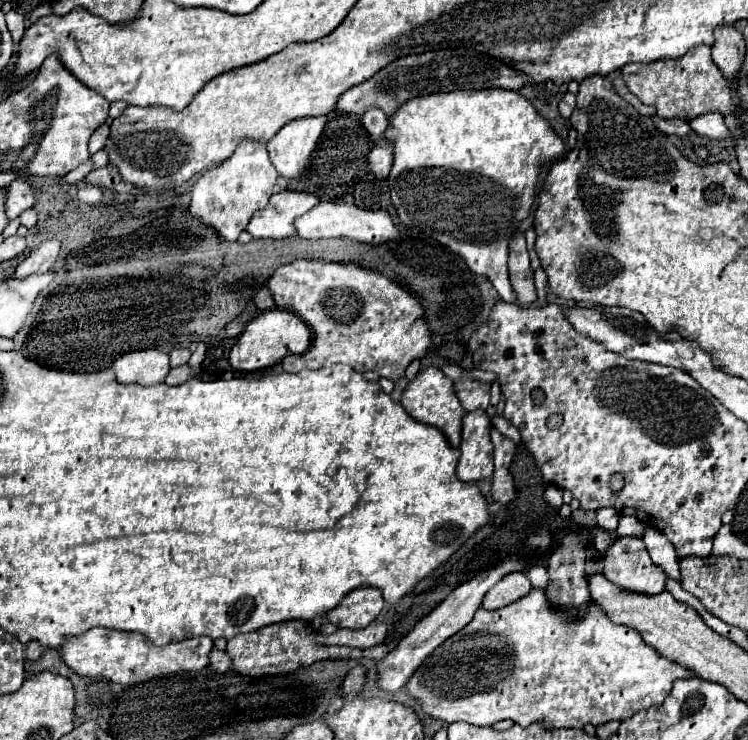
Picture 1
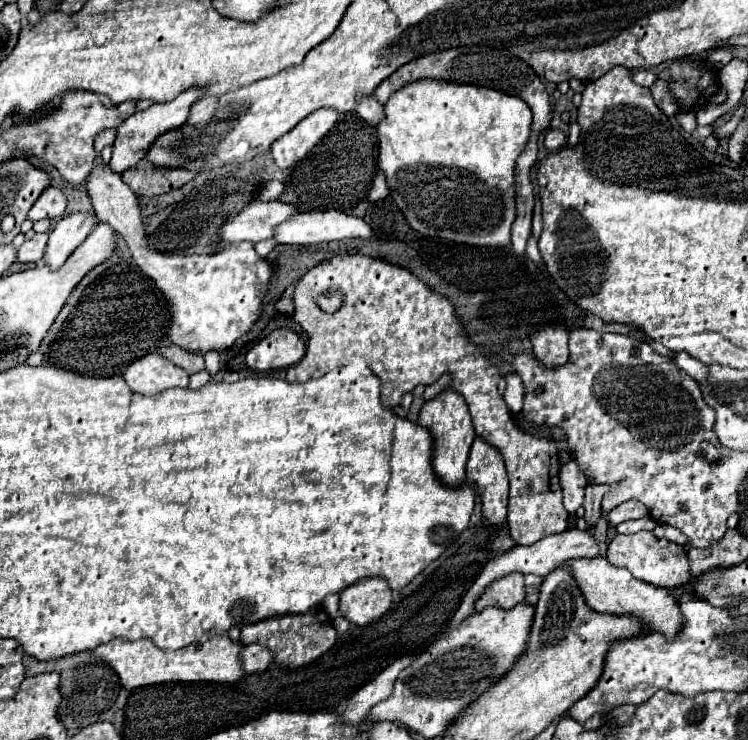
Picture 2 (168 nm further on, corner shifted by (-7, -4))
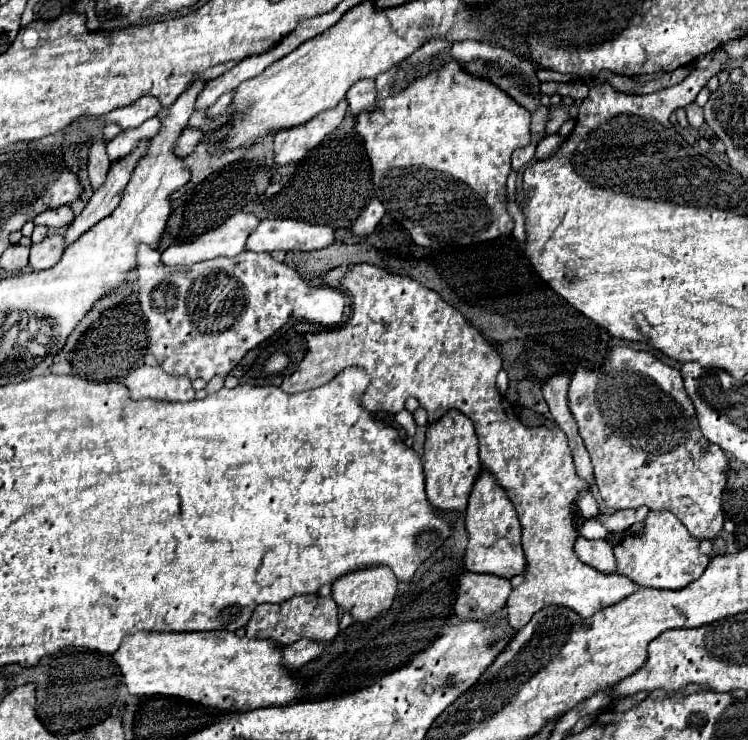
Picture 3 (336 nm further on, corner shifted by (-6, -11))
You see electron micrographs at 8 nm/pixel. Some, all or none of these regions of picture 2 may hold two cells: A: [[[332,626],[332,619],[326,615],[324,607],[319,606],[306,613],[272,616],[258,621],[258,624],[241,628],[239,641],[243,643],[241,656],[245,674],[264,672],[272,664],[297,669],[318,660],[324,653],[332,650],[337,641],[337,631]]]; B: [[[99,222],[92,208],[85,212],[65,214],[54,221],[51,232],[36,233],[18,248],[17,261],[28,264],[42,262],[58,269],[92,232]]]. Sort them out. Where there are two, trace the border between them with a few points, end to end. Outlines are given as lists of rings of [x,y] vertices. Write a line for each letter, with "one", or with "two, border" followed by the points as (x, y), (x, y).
A: two, border (243, 646), (252, 643), (265, 646), (274, 654), (275, 663)
B: two, border (49, 232), (45, 247), (41, 261)

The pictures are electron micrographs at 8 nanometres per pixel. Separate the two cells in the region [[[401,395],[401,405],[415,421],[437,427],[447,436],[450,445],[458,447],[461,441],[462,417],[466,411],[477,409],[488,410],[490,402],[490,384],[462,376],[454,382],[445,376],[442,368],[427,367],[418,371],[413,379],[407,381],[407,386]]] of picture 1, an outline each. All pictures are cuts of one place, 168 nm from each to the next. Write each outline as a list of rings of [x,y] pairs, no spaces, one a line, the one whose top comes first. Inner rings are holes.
[[[427,367],[418,371],[413,379],[407,381],[407,386],[401,395],[401,405],[415,421],[437,427],[447,436],[450,445],[458,447],[461,441],[462,417],[466,413],[457,398],[452,379],[445,376],[442,368]]]
[[[462,376],[454,382],[457,398],[464,411],[488,410],[490,402],[490,384],[474,380],[472,377]]]

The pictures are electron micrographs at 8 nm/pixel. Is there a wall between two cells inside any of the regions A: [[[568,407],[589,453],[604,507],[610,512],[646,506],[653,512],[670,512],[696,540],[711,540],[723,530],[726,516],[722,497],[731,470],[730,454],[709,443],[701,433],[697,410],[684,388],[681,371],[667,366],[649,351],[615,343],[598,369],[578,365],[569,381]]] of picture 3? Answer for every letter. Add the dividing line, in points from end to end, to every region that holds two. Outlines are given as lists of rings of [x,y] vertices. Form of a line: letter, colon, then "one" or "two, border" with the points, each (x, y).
A: one

